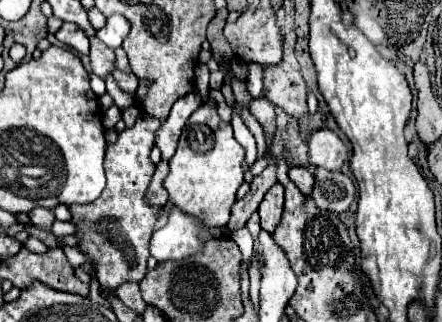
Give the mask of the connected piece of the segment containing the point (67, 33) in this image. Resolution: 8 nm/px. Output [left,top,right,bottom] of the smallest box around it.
[55,24,89,54]

